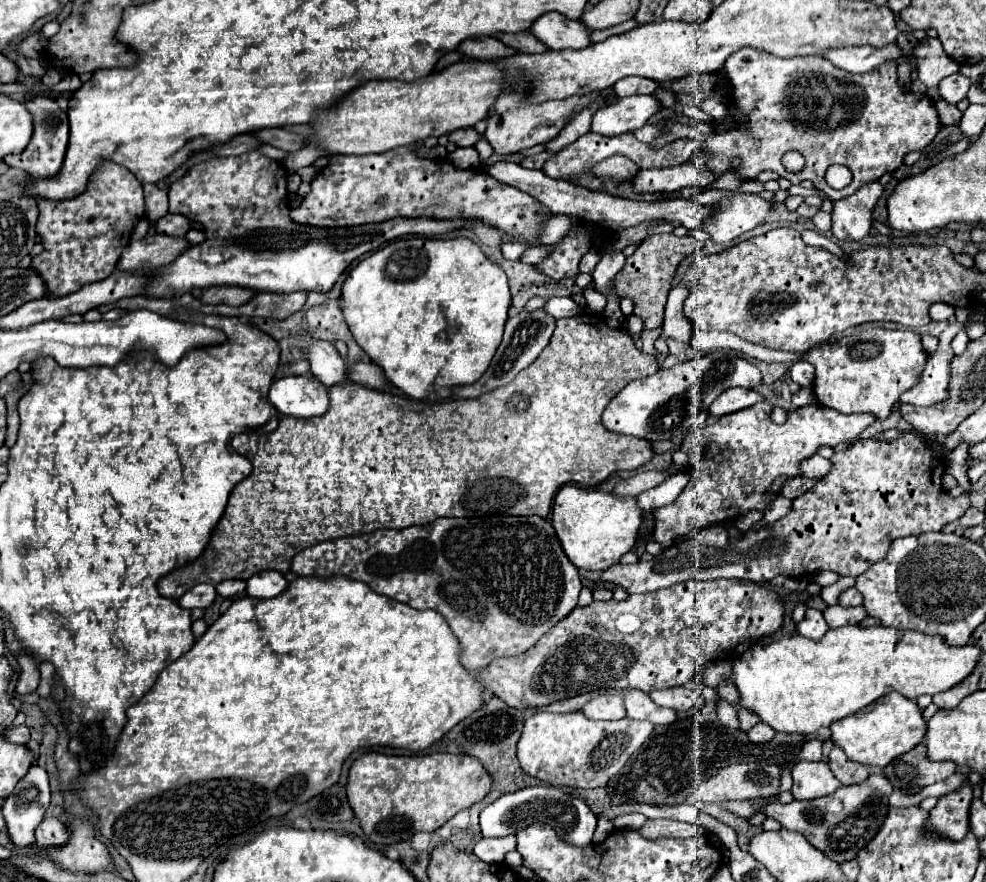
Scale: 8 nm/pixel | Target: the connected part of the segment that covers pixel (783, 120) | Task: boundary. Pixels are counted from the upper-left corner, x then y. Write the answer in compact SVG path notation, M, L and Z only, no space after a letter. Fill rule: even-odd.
M741 49L725 61L723 71L733 85L733 103L729 115L735 115L737 111L747 117L747 123L745 127L735 127L725 133L713 133L705 137L703 149L707 149L711 155L707 161L707 169L713 171L715 177L721 177L729 169L735 169L737 163L737 175L743 181L755 179L761 171L775 171L779 173L779 177L785 177L791 183L801 183L809 179L815 183L817 189L825 191L833 201L837 201L853 195L865 183L877 181L881 175L895 171L909 151L921 151L941 129L933 101L923 93L903 91L897 85L897 65L881 65L881 69L875 69L873 73L855 75L837 69L835 65L825 61L825 57L779 59L765 57L765 53L757 53L755 49ZM791 149L799 151L807 161L801 173L789 173L781 163L781 157ZM833 163L845 165L853 173L853 181L845 189L837 191L825 181L825 171Z

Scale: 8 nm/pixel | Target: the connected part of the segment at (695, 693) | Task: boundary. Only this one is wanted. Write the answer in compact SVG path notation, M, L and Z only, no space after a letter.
M669 687L669 689L655 689L649 693L649 697L661 705L661 707L669 707L673 711L689 711L695 707L703 705L703 697L699 693L699 689L695 687Z

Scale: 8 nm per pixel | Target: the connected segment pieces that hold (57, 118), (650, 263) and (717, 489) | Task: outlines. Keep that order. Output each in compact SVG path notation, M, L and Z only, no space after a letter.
M31 97L31 99L23 99L27 111L33 117L33 137L29 141L29 145L25 147L23 153L19 155L7 155L3 161L9 167L17 167L23 169L25 173L29 173L31 177L53 177L61 165L63 165L63 157L67 151L67 141L69 141L69 121L67 121L67 113L59 109L57 101L51 97Z
M663 233L663 235L651 235L645 241L641 241L635 253L627 257L625 267L615 277L615 291L619 297L633 299L635 303L633 313L643 319L643 329L657 329L663 325L663 309L677 267L689 253L697 251L699 247L703 247L703 243L691 235L677 237L673 233Z
M761 401L757 405L751 405L747 409L737 411L733 415L721 417L713 425L699 427L691 435L685 437L679 451L689 455L689 467L685 471L691 475L691 481L679 493L675 503L659 507L659 509L653 511L653 517L655 517L653 539L663 549L669 549L675 537L691 535L701 527L709 527L709 525L715 525L715 523L723 523L723 521L735 521L735 519L747 515L749 511L769 509L771 501L777 497L777 493L771 491L769 487L773 485L773 481L777 477L785 475L785 477L793 479L793 477L801 475L801 471L799 471L801 461L815 455L819 451L819 447L823 447L823 445L835 447L843 439L853 439L853 437L857 439L863 429L867 429L871 423L877 421L875 417L867 417L865 413L843 415L843 413L837 413L837 411L821 405L821 403L813 403L813 405L807 405L807 407L787 411L787 421L783 425L777 425L777 423L771 421L771 411L773 411L773 405L769 401Z

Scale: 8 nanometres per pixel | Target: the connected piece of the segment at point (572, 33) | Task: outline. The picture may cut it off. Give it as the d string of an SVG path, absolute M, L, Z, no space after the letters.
M559 13L541 15L533 23L531 33L549 49L585 49L591 43L591 31L583 21L571 21Z

